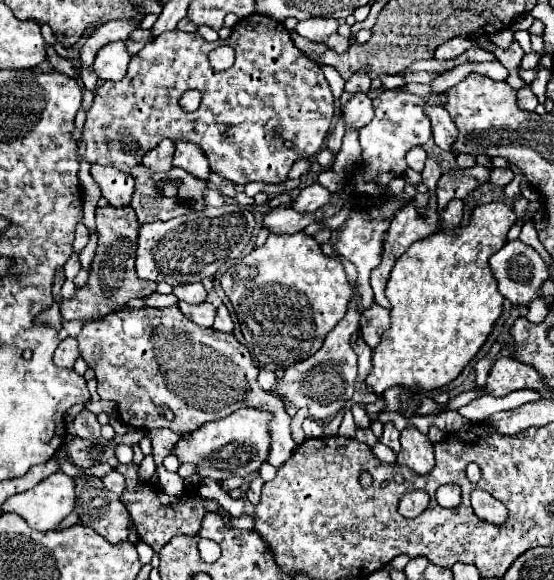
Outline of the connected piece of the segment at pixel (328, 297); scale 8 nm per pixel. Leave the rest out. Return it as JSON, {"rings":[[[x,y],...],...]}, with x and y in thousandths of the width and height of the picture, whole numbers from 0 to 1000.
{"rings":[[[549,398],[531,405],[484,405],[473,426],[458,429],[440,447],[433,447],[433,453],[415,457],[401,471],[397,491],[430,543],[444,598],[451,602],[458,619],[469,629],[502,633],[520,633],[542,619],[567,612],[581,598],[599,564],[606,564],[606,557],[625,543],[628,519],[635,512],[635,491],[625,481],[617,453],[603,443],[585,440],[578,422]]]}

